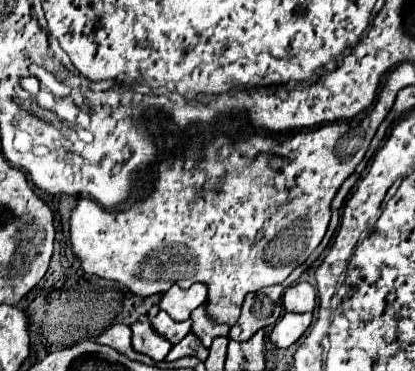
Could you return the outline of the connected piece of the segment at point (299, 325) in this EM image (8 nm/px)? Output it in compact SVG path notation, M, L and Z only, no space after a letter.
M285 313L271 331L271 341L279 349L291 347L311 325L311 313Z

